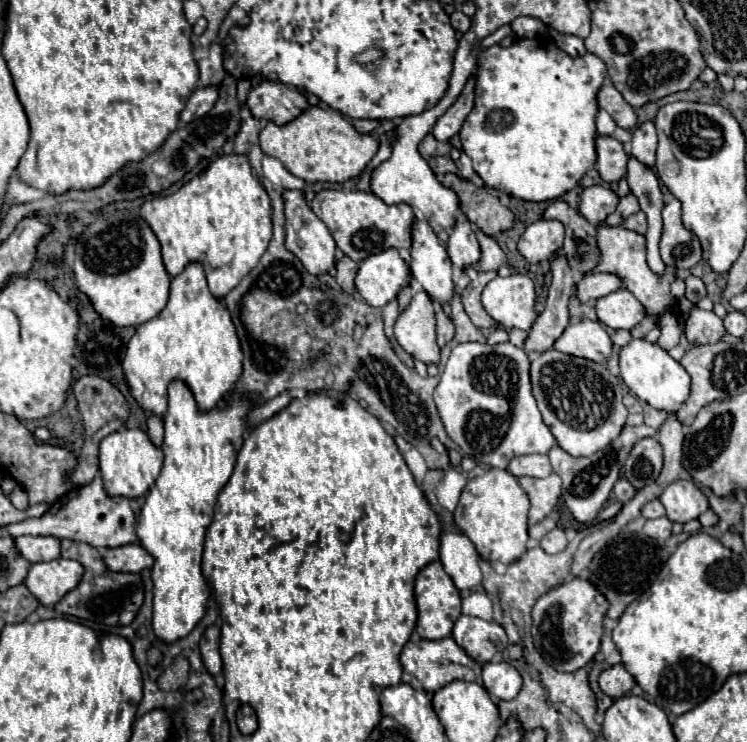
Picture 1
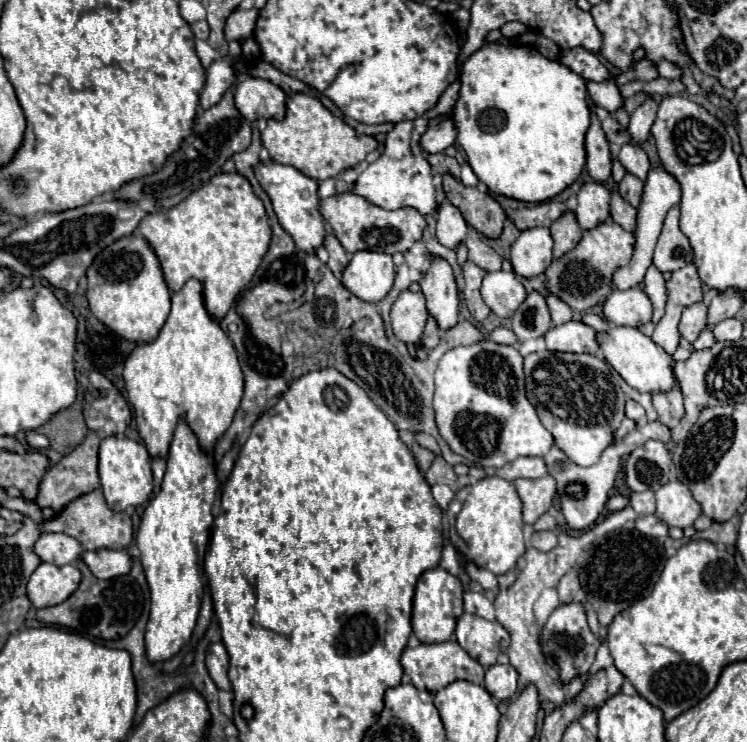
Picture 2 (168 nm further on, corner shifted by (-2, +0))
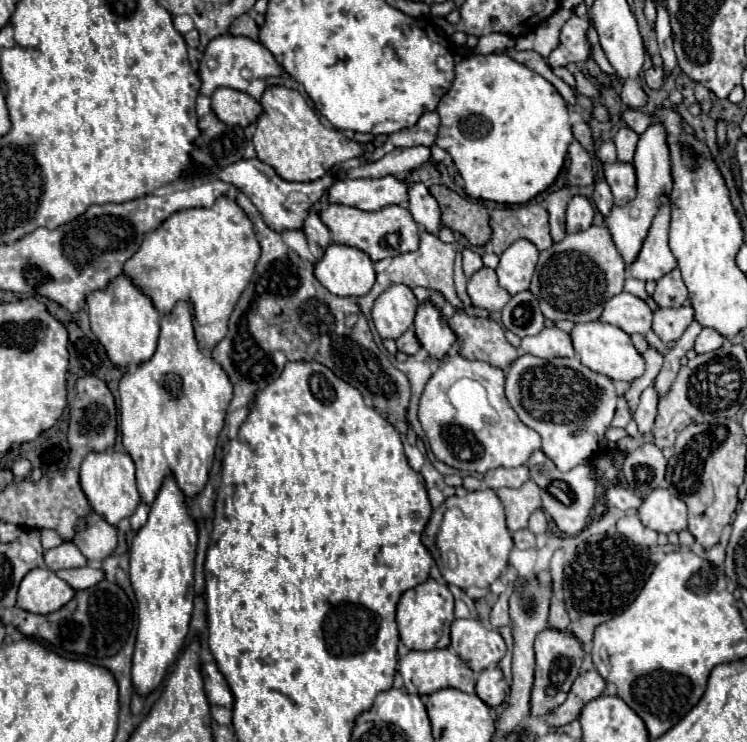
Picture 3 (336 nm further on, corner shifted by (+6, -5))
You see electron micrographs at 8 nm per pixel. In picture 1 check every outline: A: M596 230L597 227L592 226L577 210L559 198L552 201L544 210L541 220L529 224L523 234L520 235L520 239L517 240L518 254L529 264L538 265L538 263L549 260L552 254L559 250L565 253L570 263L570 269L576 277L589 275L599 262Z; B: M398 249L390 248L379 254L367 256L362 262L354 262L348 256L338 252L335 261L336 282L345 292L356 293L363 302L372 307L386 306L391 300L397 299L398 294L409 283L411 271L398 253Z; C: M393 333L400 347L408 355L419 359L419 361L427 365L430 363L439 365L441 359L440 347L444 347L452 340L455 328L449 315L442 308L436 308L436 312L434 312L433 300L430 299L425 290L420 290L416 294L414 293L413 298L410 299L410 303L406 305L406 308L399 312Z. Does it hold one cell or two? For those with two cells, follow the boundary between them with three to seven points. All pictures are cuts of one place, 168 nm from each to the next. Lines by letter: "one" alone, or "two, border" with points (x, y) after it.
A: two, border (541, 219), (557, 219), (563, 225), (562, 251)
B: two, border (359, 262), (353, 278), (356, 292)
C: two, border (435, 312), (434, 334), (439, 347)

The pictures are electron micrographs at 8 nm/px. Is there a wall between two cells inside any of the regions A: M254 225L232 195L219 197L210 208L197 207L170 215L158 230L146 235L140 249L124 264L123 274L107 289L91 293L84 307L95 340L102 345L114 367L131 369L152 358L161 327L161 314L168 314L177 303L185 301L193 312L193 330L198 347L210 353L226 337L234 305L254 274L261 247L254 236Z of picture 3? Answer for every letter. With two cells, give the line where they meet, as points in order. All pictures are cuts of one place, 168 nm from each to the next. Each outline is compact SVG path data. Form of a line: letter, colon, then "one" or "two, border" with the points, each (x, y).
A: two, border (122, 274), (151, 302), (160, 314)

